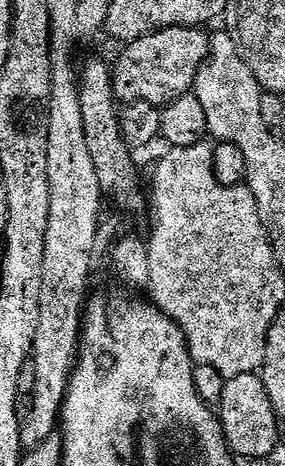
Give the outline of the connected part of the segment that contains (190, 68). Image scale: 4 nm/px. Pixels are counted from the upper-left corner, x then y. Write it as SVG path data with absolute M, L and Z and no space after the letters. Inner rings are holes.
M168 27L162 31L153 31L147 37L139 37L124 48L125 51L112 64L113 94L122 104L135 101L147 101L151 105L163 108L171 101L190 94L194 90L196 75L209 55L210 36L200 27Z

